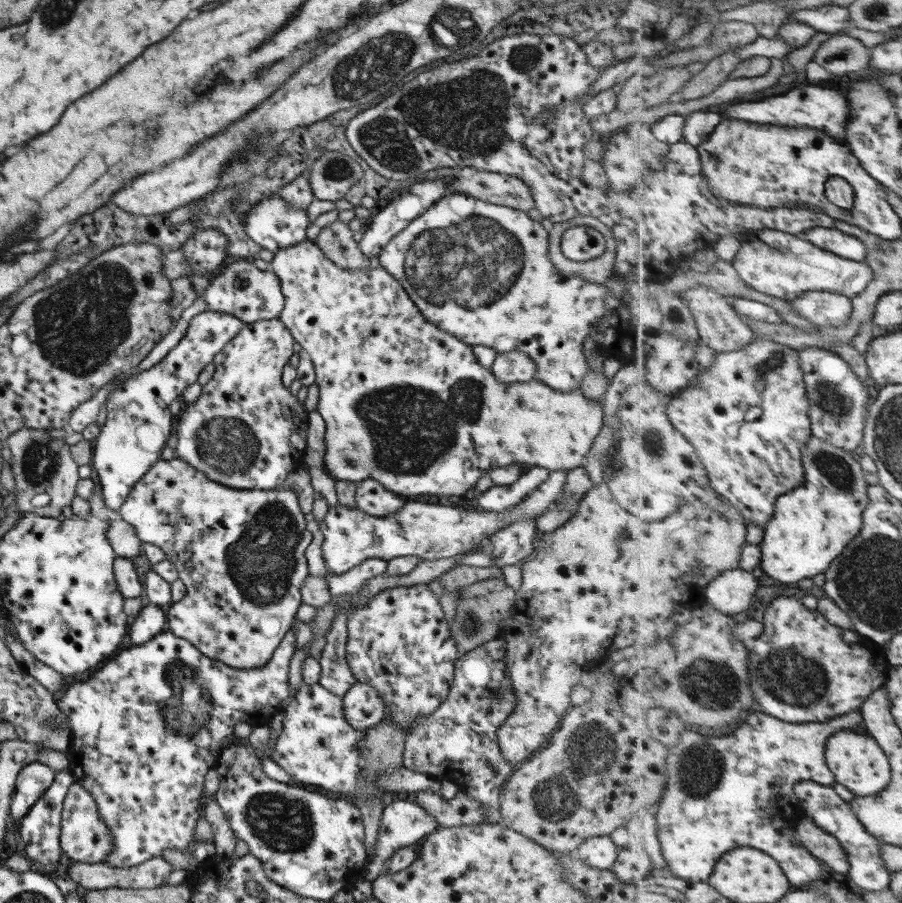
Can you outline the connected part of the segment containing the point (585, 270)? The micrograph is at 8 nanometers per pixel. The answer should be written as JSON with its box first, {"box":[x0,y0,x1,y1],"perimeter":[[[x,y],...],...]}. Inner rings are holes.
{"box":[547,216,617,284],"perimeter":[[[577,216],[567,221],[553,223],[553,228],[548,233],[548,242],[547,254],[551,258],[551,265],[557,271],[561,271],[565,275],[575,275],[575,277],[579,277],[589,283],[593,282],[593,284],[595,282],[605,282],[611,276],[611,268],[615,264],[614,258],[617,246],[615,241],[613,241],[611,231],[605,227],[605,224],[599,223],[597,219],[589,216]],[[577,226],[591,227],[603,237],[603,241],[605,241],[604,250],[599,256],[591,260],[584,260],[584,262],[573,262],[561,254],[560,241],[563,232]]]}

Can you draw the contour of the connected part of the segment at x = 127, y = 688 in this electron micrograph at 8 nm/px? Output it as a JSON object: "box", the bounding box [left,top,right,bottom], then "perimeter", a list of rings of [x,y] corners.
{"box":[56,625,296,868],"perimeter":[[[292,625],[273,650],[271,658],[263,666],[251,669],[231,669],[218,660],[207,658],[184,638],[175,636],[171,631],[163,630],[143,644],[131,645],[119,650],[111,660],[103,662],[103,666],[99,665],[99,669],[91,678],[83,680],[83,682],[71,682],[63,688],[63,692],[56,702],[59,711],[65,715],[69,721],[69,727],[71,727],[71,744],[64,752],[67,761],[69,761],[67,769],[74,775],[74,780],[91,795],[97,805],[99,820],[103,822],[103,826],[107,826],[108,833],[112,836],[113,848],[103,863],[115,868],[132,867],[150,858],[159,857],[162,850],[173,849],[186,852],[194,844],[194,828],[201,822],[199,800],[203,797],[204,776],[209,769],[215,768],[223,750],[221,744],[227,742],[229,738],[234,738],[233,728],[239,722],[245,722],[251,729],[268,726],[275,714],[285,710],[283,702],[288,702],[290,698],[293,698],[293,693],[289,693],[289,684],[287,684],[287,669],[289,659],[295,649],[295,643],[296,638]]]}

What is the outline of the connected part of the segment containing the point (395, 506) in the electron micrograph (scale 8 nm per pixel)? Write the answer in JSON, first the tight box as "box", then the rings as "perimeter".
{"box":[354,479,406,517],"perimeter":[[[371,479],[356,484],[354,499],[355,508],[372,517],[389,516],[397,512],[406,501]]]}

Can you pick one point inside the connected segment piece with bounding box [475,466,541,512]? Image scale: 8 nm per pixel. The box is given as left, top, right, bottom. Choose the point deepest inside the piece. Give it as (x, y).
(497, 498)

